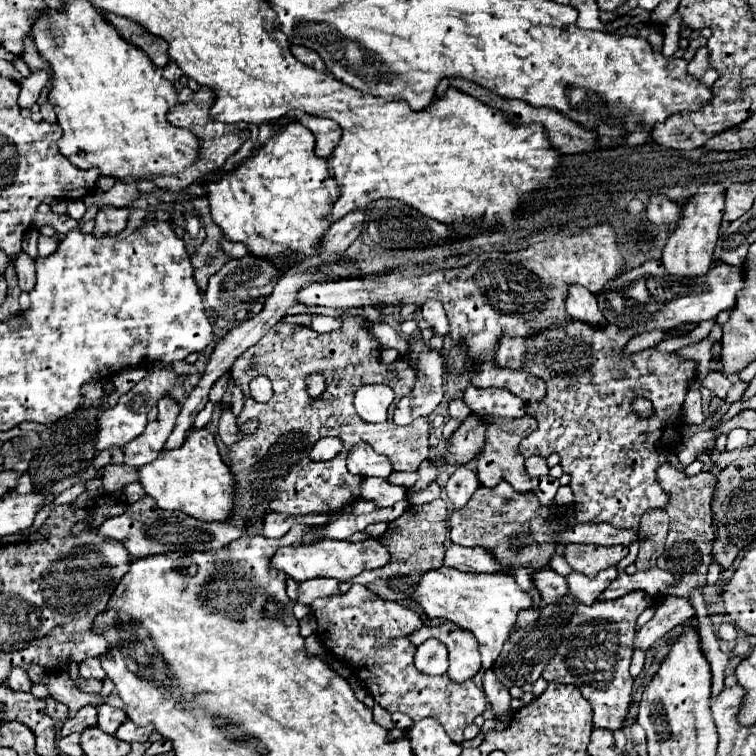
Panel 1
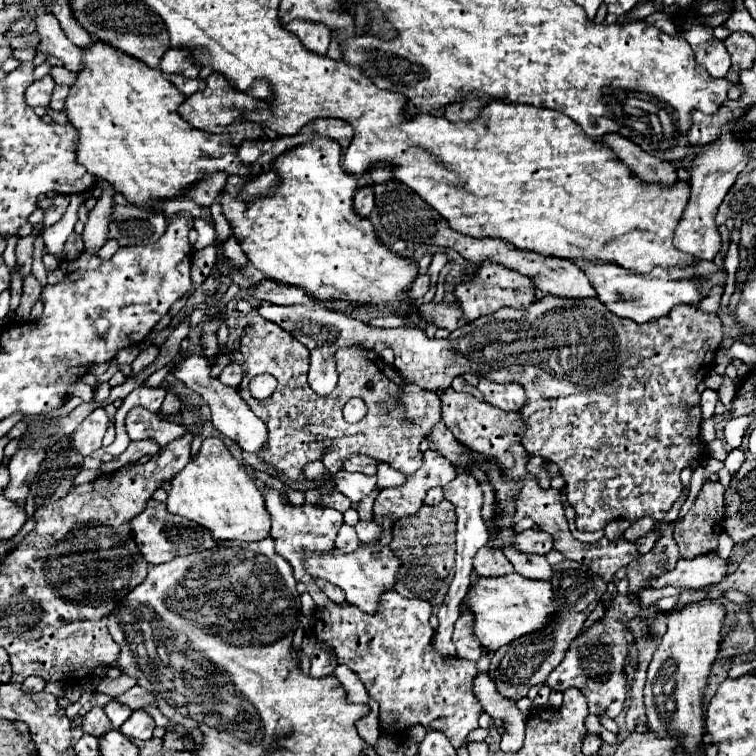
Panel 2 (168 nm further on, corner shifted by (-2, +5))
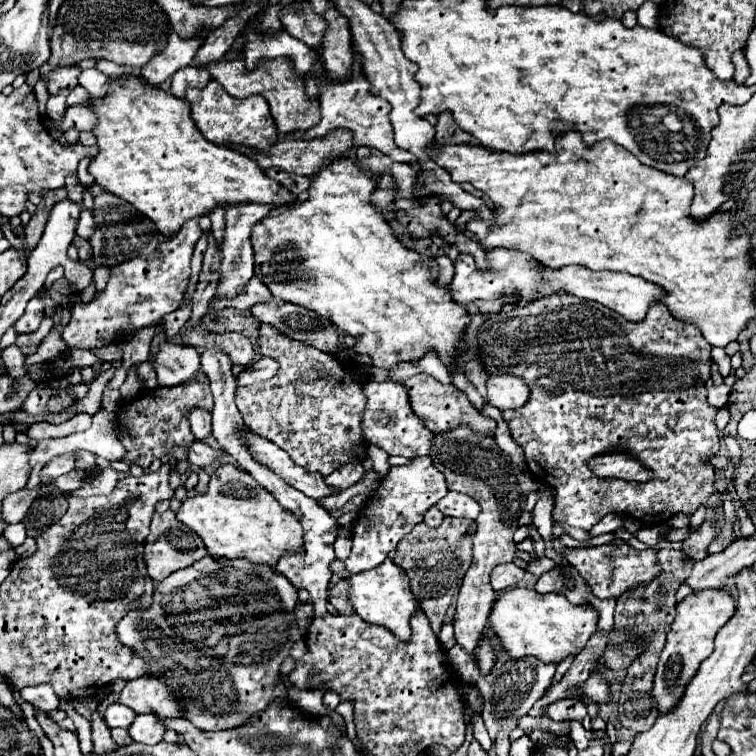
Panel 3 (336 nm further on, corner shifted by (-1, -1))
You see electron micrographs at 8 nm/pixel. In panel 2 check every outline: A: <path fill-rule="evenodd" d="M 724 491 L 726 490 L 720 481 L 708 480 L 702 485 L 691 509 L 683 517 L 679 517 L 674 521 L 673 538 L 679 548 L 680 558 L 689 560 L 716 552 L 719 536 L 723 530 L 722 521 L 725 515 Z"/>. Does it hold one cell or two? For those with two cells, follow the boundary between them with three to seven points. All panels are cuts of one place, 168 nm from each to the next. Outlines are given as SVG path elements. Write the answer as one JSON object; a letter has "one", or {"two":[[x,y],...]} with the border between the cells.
{"A":"one"}

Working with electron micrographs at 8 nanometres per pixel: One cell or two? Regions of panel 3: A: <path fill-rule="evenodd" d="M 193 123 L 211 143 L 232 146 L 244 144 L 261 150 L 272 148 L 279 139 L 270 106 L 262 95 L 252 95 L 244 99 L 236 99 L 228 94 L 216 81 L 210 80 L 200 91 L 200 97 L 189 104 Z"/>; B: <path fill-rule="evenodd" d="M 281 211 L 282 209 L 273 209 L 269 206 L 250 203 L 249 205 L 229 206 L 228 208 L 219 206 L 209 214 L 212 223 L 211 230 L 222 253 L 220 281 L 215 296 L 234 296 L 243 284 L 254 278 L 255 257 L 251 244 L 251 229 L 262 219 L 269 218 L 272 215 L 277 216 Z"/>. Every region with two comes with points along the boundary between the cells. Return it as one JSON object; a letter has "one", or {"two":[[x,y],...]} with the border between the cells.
{"A":"one","B":{"two":[[226,208],[224,210],[224,238],[220,246]]}}

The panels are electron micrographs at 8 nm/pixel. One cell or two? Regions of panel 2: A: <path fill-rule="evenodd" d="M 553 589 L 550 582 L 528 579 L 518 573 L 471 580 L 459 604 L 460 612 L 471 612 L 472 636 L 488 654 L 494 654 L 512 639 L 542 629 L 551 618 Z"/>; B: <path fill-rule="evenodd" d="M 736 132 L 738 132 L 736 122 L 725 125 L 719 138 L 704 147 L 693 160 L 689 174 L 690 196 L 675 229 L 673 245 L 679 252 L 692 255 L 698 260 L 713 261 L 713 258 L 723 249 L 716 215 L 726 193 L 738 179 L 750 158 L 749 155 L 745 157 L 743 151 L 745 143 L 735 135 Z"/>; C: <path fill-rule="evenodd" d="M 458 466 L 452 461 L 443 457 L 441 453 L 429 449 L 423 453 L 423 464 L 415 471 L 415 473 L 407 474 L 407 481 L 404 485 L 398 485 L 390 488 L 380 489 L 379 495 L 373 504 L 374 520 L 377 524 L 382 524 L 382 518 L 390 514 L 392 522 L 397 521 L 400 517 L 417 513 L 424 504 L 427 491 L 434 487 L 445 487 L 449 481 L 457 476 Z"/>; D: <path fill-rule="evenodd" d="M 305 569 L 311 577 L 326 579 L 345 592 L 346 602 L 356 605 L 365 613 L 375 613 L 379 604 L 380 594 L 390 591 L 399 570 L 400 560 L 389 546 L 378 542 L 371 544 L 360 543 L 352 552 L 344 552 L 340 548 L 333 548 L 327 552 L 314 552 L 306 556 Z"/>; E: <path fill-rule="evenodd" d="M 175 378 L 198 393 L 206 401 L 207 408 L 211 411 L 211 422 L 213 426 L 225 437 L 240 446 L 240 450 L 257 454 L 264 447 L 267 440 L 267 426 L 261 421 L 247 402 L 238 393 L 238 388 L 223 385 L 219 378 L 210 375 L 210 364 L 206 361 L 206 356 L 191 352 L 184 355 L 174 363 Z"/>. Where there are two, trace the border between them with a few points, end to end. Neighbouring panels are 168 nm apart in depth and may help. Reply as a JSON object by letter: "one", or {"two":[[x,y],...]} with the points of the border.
{"A":"one","B":"one","C":"one","D":"one","E":"one"}

